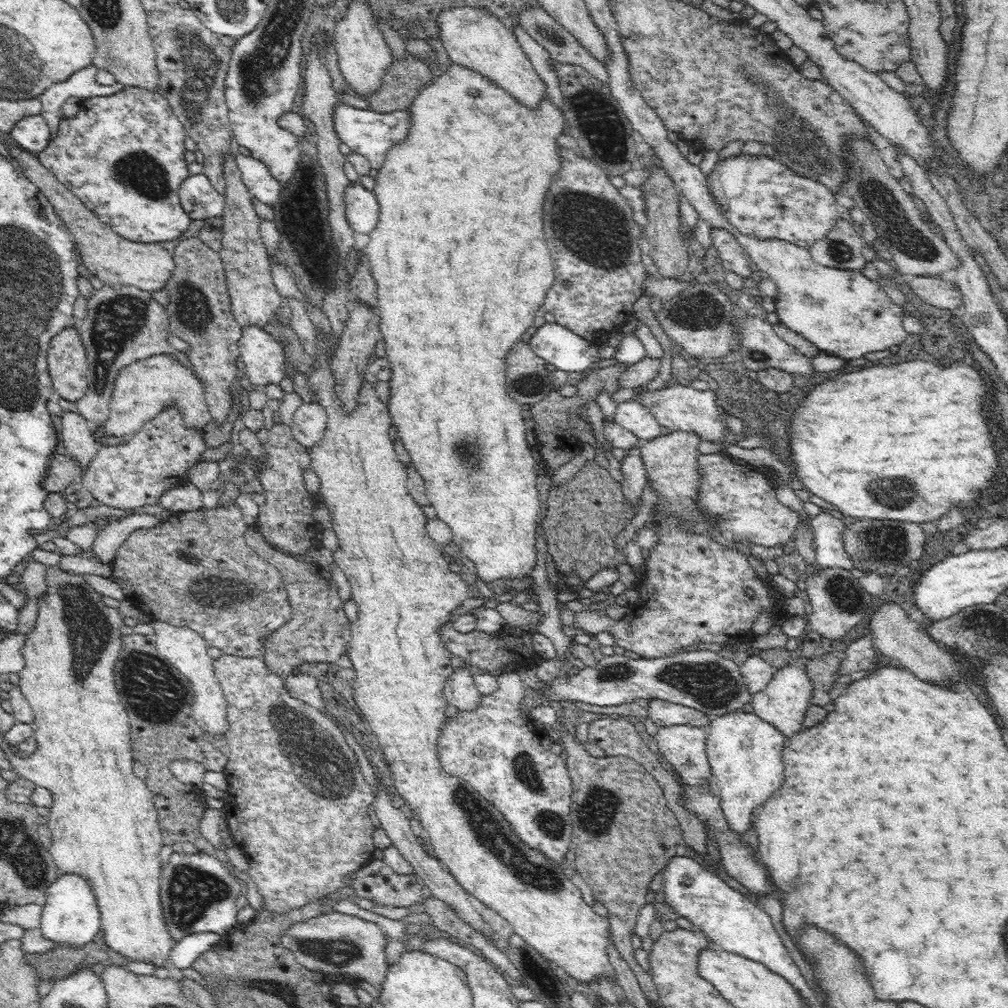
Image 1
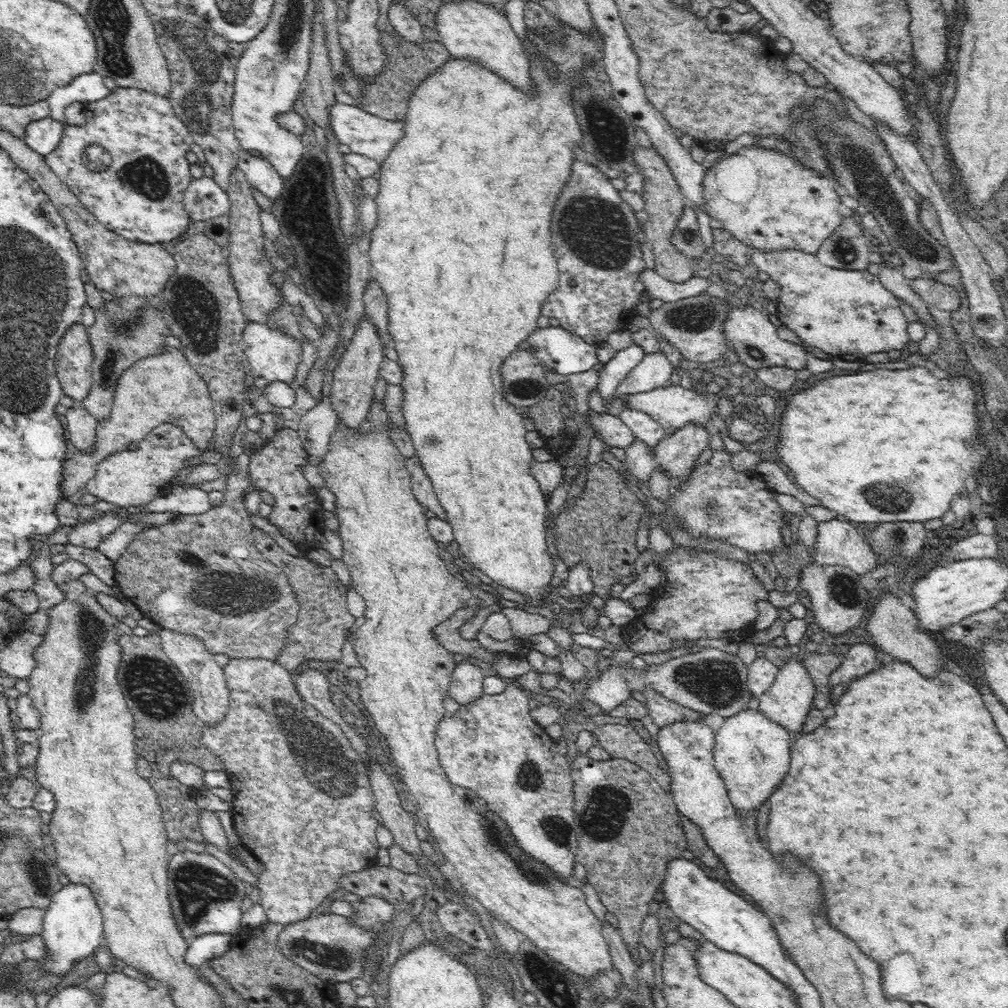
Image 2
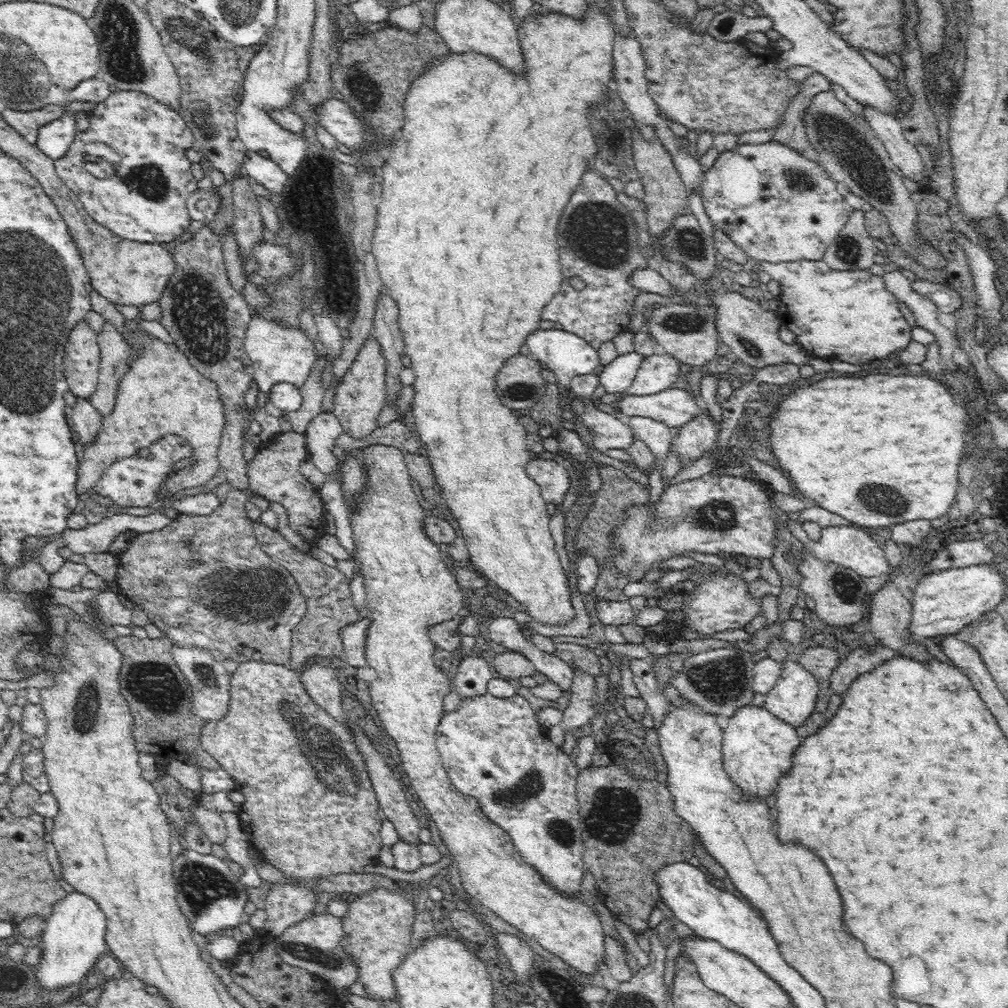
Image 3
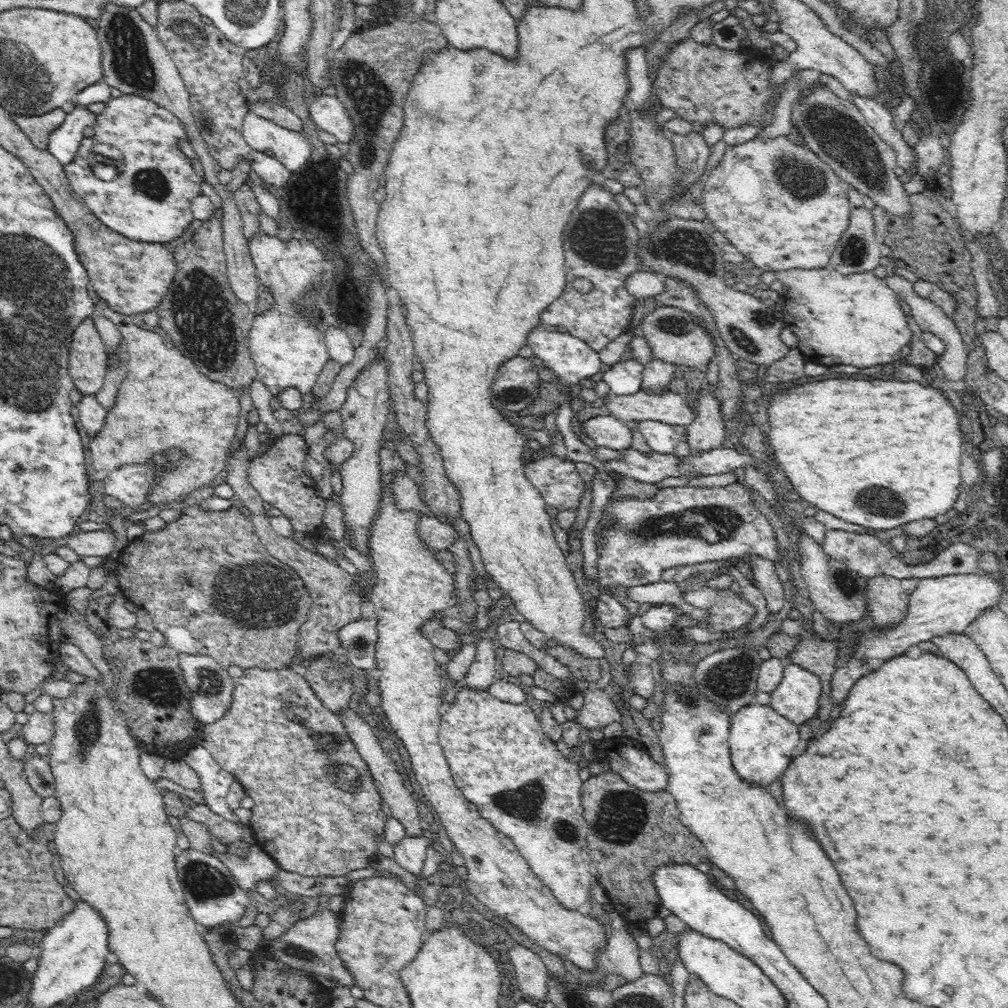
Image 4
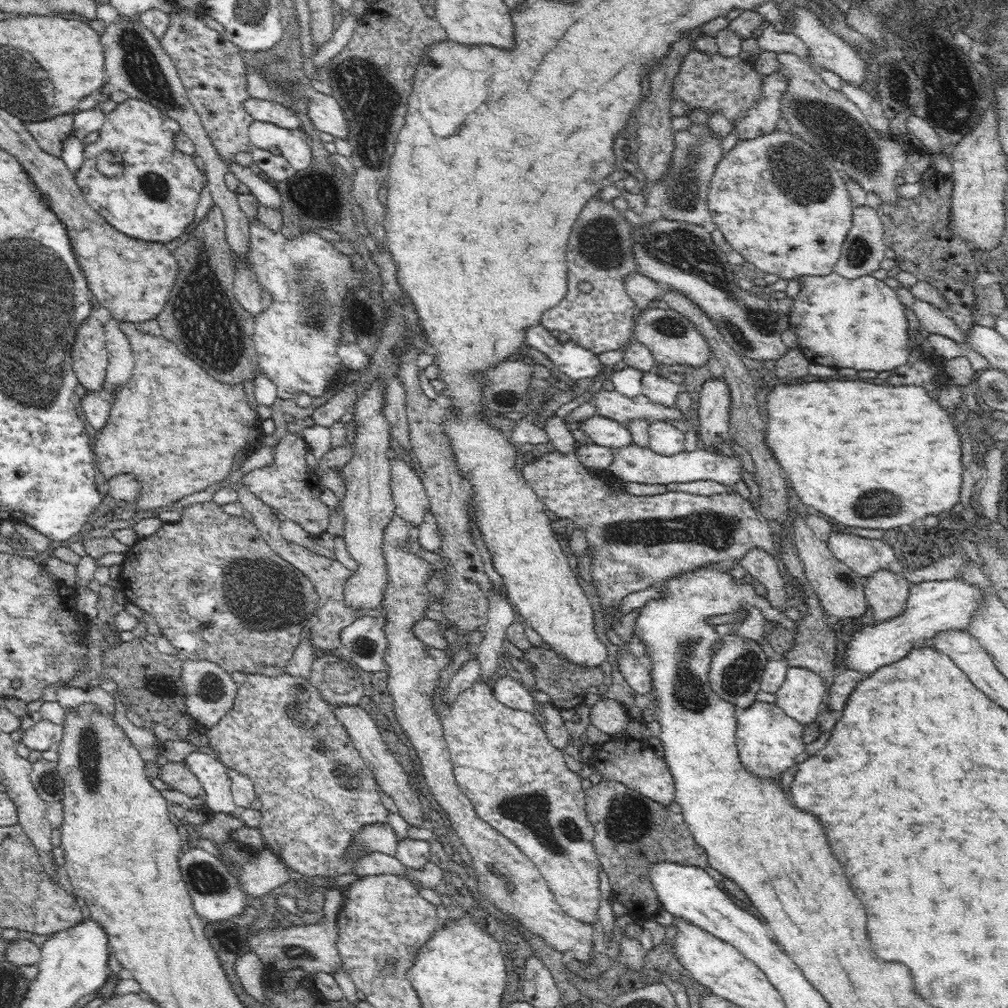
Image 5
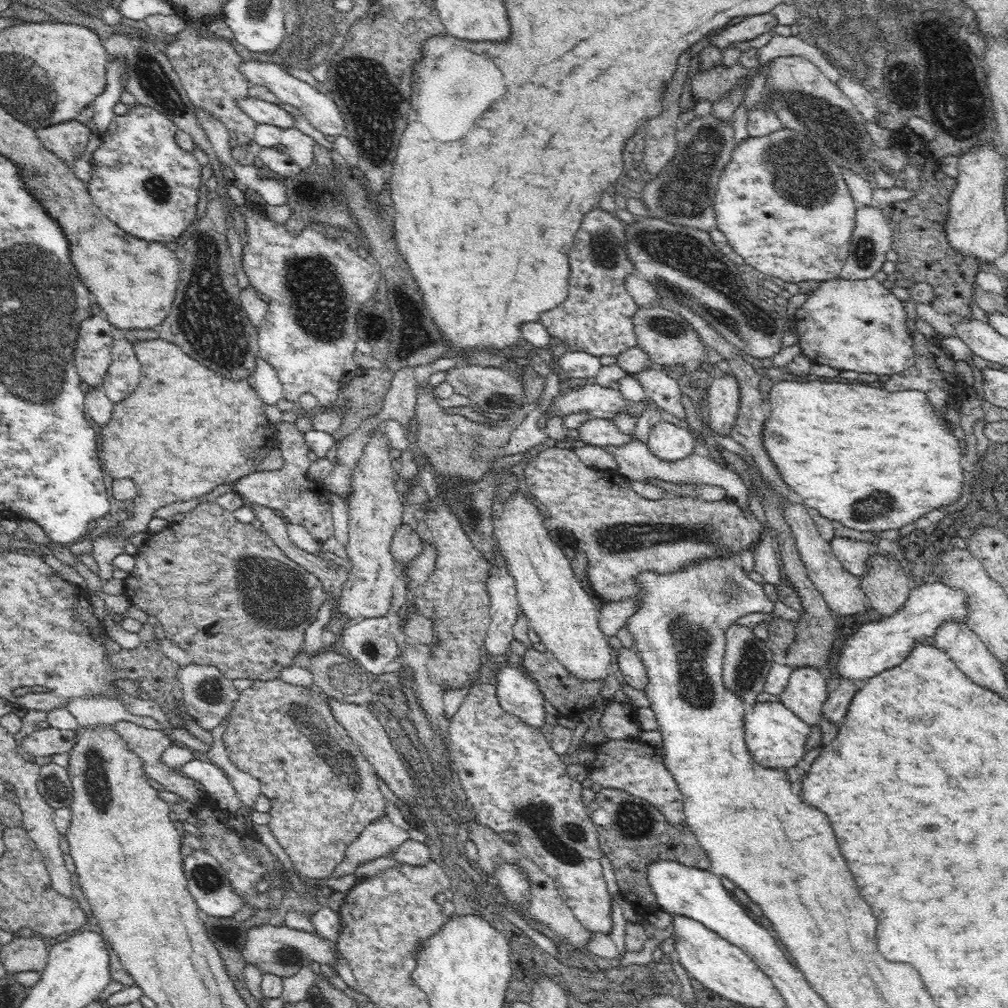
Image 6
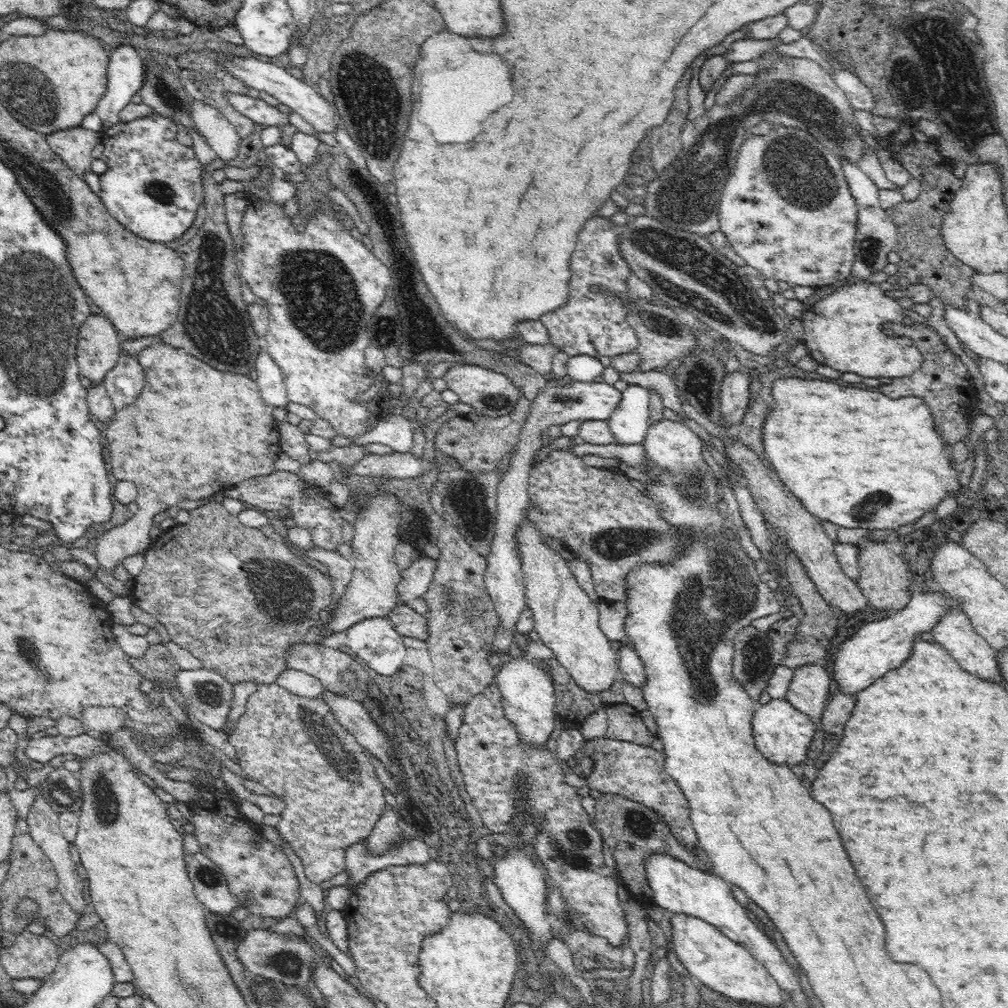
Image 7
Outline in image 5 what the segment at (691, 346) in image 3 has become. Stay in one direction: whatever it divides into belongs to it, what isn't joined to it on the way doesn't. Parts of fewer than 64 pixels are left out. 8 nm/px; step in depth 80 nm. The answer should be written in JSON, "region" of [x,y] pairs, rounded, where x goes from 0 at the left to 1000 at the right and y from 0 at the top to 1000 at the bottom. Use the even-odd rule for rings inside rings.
{"region":[[[630,320],[628,325],[631,338],[641,343],[651,360],[669,362],[673,365],[696,363],[706,353],[702,338],[695,328],[681,329],[679,333],[659,333],[645,323]]]}

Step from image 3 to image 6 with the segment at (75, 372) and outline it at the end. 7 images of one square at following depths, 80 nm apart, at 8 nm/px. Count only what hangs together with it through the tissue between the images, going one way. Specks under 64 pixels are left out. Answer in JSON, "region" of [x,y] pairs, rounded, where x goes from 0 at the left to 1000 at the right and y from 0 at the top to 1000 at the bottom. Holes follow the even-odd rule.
{"region":[[[91,312],[80,319],[72,351],[80,377],[98,385],[111,359],[112,339],[117,326],[106,316]]]}

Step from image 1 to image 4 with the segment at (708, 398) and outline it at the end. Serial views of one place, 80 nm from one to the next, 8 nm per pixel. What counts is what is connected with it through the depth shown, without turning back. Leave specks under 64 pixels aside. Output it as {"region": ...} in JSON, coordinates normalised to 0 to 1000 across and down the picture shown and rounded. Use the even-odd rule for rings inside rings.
{"region":[[[637,387],[626,392],[613,392],[605,388],[597,397],[599,403],[593,409],[621,421],[648,417],[680,423],[690,412],[689,406],[681,402],[680,394],[668,388],[660,392],[647,392]]]}

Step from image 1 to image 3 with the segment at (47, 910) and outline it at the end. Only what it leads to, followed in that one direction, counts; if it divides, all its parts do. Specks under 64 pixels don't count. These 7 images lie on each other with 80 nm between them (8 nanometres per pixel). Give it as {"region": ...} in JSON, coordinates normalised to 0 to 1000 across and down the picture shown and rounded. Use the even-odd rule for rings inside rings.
{"region":[[[78,884],[65,887],[51,903],[48,921],[42,929],[43,946],[34,960],[36,975],[41,982],[65,982],[77,978],[95,960],[101,947],[108,945],[104,933],[106,914],[96,895]]]}

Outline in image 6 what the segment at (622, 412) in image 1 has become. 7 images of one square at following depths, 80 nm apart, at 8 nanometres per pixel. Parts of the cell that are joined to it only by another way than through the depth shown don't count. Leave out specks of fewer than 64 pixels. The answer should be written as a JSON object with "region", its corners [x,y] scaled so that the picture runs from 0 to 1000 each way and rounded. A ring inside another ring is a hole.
{"region":[[[659,417],[645,426],[643,438],[640,440],[646,450],[658,458],[677,458],[685,454],[690,444],[688,432],[682,423]]]}

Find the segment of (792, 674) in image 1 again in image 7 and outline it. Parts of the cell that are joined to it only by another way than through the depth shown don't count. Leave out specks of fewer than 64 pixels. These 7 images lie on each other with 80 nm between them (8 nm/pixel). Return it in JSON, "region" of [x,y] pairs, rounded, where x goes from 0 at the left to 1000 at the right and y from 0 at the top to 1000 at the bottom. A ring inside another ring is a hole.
{"region":[[[803,659],[788,664],[779,693],[813,720],[823,690],[821,667],[813,659]]]}

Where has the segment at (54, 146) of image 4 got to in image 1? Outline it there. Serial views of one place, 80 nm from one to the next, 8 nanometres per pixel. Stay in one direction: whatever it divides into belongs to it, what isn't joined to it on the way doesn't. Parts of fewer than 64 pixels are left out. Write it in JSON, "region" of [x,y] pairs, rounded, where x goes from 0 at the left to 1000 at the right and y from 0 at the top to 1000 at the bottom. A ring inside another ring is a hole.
{"region":[[[28,115],[7,131],[10,139],[32,152],[42,151],[51,140],[51,130],[42,115]]]}

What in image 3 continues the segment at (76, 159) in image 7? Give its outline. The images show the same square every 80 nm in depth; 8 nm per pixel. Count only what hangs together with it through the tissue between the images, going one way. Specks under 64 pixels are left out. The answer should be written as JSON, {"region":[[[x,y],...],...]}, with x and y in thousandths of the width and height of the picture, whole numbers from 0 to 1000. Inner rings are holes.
{"region":[[[51,101],[35,108],[6,108],[1,113],[5,121],[17,129],[30,143],[37,145],[40,126],[62,117],[64,109],[61,102]]]}

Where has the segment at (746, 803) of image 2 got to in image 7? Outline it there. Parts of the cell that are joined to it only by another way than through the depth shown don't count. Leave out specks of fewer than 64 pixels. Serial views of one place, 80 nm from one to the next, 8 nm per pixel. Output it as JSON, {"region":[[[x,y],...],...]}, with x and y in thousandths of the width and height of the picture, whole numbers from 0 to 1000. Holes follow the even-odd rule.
{"region":[[[779,692],[765,693],[761,698],[753,698],[745,718],[750,743],[764,756],[782,759],[794,758],[800,754],[802,740],[812,723],[812,719],[801,708],[794,707]]]}

